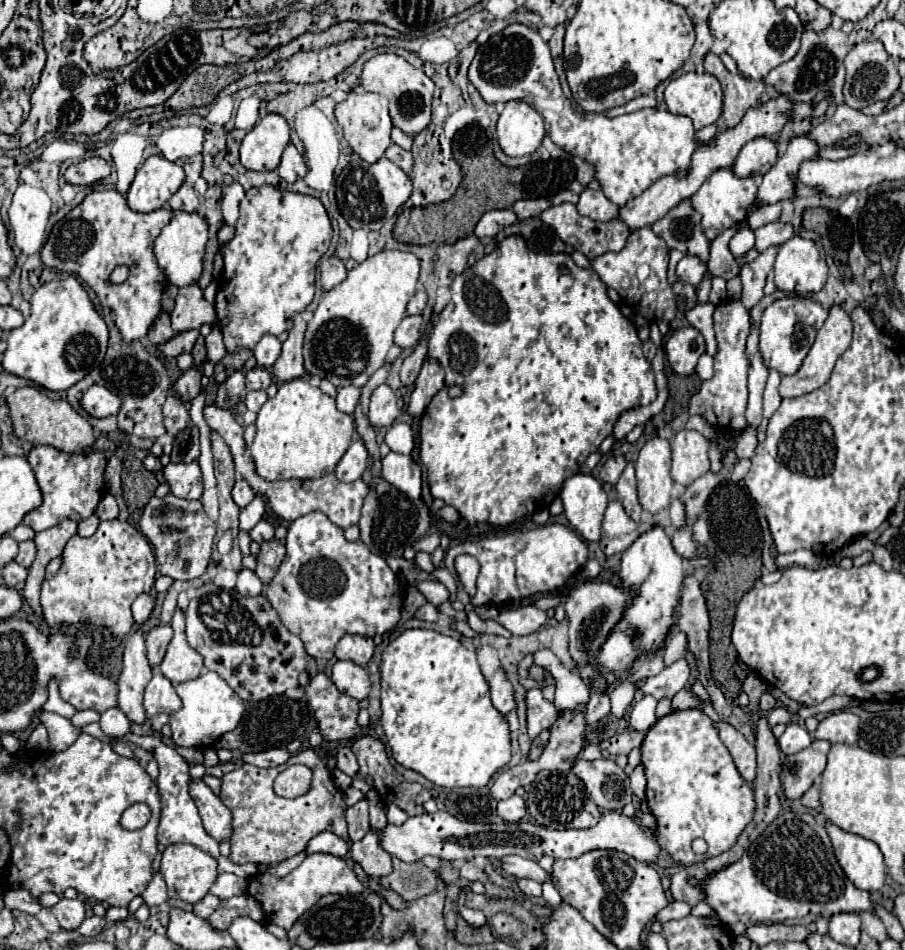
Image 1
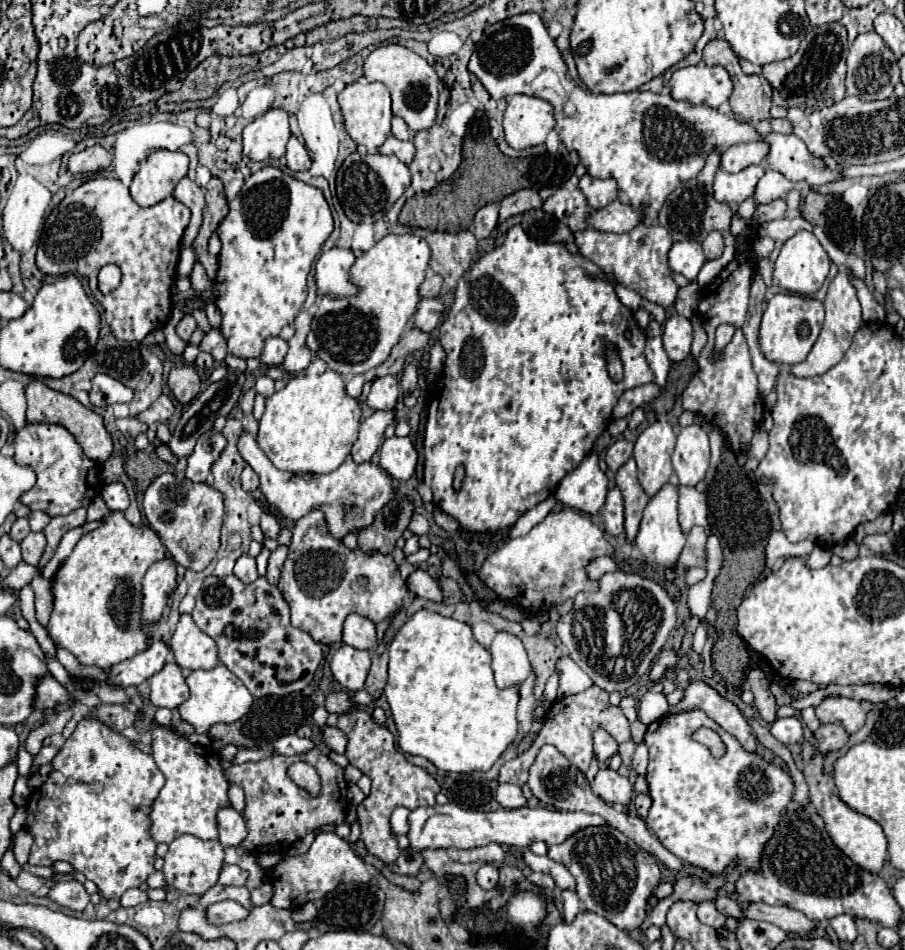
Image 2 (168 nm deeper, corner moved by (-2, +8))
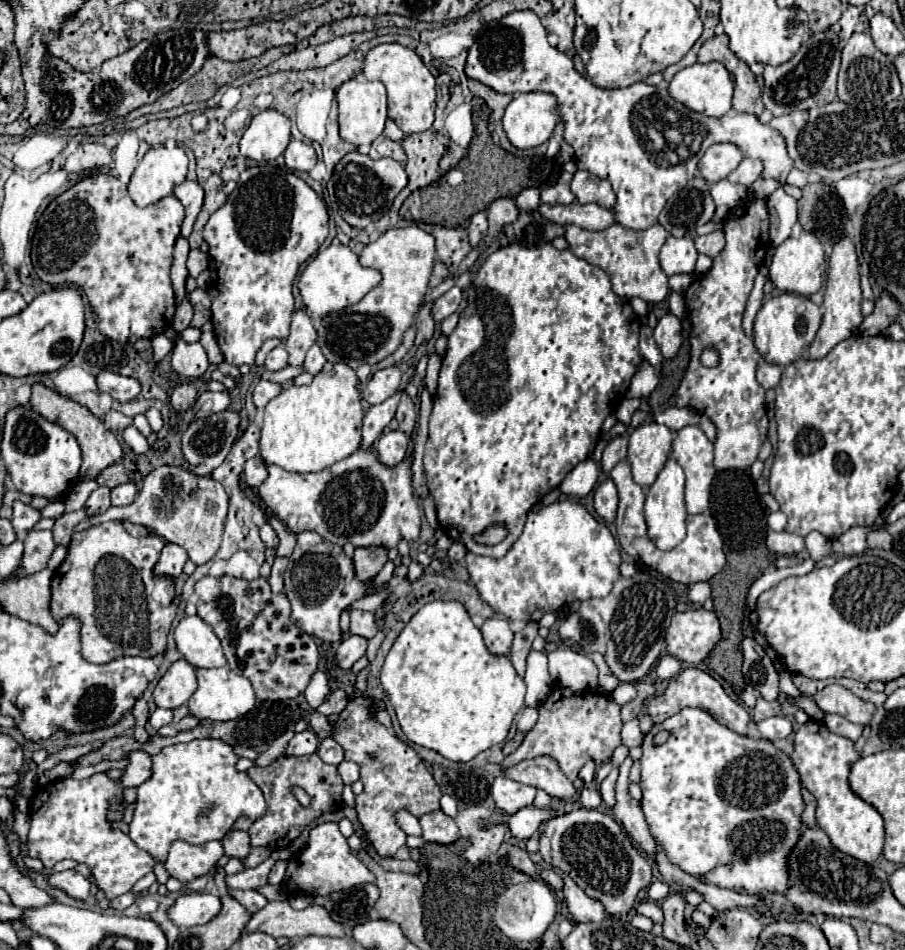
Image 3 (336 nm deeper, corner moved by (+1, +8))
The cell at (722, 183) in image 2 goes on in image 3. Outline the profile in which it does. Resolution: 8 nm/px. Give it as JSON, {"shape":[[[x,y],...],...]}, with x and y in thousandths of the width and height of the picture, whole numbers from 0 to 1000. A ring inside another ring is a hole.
{"shape":[[[822,166],[818,171],[818,175],[804,185],[804,189],[813,192],[813,194],[822,194],[822,196],[829,198],[840,185],[842,185],[842,168],[838,168],[838,166]]]}

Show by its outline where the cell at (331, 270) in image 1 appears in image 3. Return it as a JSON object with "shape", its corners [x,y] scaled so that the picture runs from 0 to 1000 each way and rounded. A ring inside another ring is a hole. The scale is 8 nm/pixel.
{"shape":[[[367,255],[360,263],[351,265],[340,276],[340,280],[336,282],[336,286],[329,293],[329,305],[331,305],[331,312],[338,320],[338,324],[345,331],[345,335],[354,337],[362,331],[376,328],[382,322],[389,322],[389,320],[398,318],[413,301],[420,299],[420,295],[422,295],[420,284],[400,280],[396,269],[385,259]]]}

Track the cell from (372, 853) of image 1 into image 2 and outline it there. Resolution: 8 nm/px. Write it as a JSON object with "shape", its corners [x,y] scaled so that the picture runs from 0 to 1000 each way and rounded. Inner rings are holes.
{"shape":[[[390,745],[390,749],[375,754],[372,766],[377,766],[386,775],[381,792],[386,804],[410,819],[410,836],[394,848],[399,865],[399,886],[403,888],[408,899],[417,901],[423,909],[434,909],[441,901],[441,891],[430,869],[432,855],[440,848],[446,848],[453,854],[463,848],[478,848],[485,825],[472,811],[452,804],[448,796],[436,787],[434,773],[428,766],[419,764],[401,745]]]}

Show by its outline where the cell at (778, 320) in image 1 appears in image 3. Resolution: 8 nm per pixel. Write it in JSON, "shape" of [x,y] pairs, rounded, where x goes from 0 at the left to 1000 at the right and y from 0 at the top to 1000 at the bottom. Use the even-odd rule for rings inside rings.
{"shape":[[[862,309],[849,316],[838,326],[833,337],[833,364],[838,373],[851,383],[860,385],[875,383],[877,379],[884,379],[893,371],[906,345],[906,339],[908,339],[908,324],[902,322],[895,314],[882,309]]]}

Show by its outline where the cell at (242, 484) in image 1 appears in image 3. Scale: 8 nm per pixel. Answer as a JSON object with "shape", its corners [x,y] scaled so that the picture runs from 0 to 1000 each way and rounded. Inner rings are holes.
{"shape":[[[287,482],[272,484],[272,488],[270,488],[270,505],[272,505],[274,512],[283,514],[294,503],[296,503],[296,493],[294,493],[294,486],[292,484],[287,484]]]}

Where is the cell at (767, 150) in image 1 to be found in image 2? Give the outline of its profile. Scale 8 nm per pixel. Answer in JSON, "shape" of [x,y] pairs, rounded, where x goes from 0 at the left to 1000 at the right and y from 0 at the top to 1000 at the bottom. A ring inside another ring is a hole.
{"shape":[[[843,147],[812,152],[797,162],[797,177],[801,181],[819,181],[825,175],[839,173],[850,162],[850,152]]]}

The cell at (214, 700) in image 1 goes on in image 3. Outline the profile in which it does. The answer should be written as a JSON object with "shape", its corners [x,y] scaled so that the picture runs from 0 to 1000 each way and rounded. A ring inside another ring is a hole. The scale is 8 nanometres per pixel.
{"shape":[[[252,701],[248,703],[219,703],[219,726],[212,731],[208,743],[210,752],[219,758],[259,758],[270,754],[283,739],[281,724],[274,714],[259,709]]]}

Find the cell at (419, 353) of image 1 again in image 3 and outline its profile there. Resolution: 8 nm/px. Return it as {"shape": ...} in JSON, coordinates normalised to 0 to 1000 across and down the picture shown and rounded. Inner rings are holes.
{"shape":[[[449,413],[444,415],[444,421],[442,421],[442,425],[440,425],[438,442],[440,442],[440,446],[442,446],[442,453],[444,453],[449,459],[453,459],[453,457],[457,455],[457,451],[460,451],[460,429],[457,429],[457,425],[455,425],[455,421],[451,419]]]}

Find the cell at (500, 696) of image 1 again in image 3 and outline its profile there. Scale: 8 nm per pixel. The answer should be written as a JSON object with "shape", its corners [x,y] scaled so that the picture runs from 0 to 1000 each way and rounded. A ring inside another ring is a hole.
{"shape":[[[546,648],[539,651],[533,661],[530,661],[537,680],[541,682],[541,686],[550,686],[550,688],[564,688],[564,678],[568,672],[568,665],[564,663],[564,657],[559,651],[555,648]]]}

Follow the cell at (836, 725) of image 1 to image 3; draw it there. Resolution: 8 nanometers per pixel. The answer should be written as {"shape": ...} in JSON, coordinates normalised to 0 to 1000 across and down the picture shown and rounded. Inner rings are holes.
{"shape":[[[917,720],[897,735],[913,752],[926,752],[952,764],[957,764],[964,758],[964,752],[968,747],[964,739],[948,735],[944,728],[939,728],[928,720]]]}

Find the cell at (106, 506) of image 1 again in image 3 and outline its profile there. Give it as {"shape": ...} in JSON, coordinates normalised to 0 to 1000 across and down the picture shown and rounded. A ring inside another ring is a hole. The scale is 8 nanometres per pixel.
{"shape":[[[146,507],[133,509],[133,512],[128,512],[124,516],[124,531],[126,533],[141,533],[141,531],[148,528],[150,520],[152,520],[152,516],[150,516],[150,512]]]}

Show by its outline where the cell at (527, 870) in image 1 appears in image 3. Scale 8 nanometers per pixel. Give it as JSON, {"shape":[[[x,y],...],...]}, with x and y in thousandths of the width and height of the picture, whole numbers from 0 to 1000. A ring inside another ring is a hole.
{"shape":[[[621,920],[621,924],[623,924],[623,945],[634,971],[665,971],[676,966],[663,947],[648,943],[648,939],[641,937],[634,931],[634,926],[630,926],[630,922]]]}

